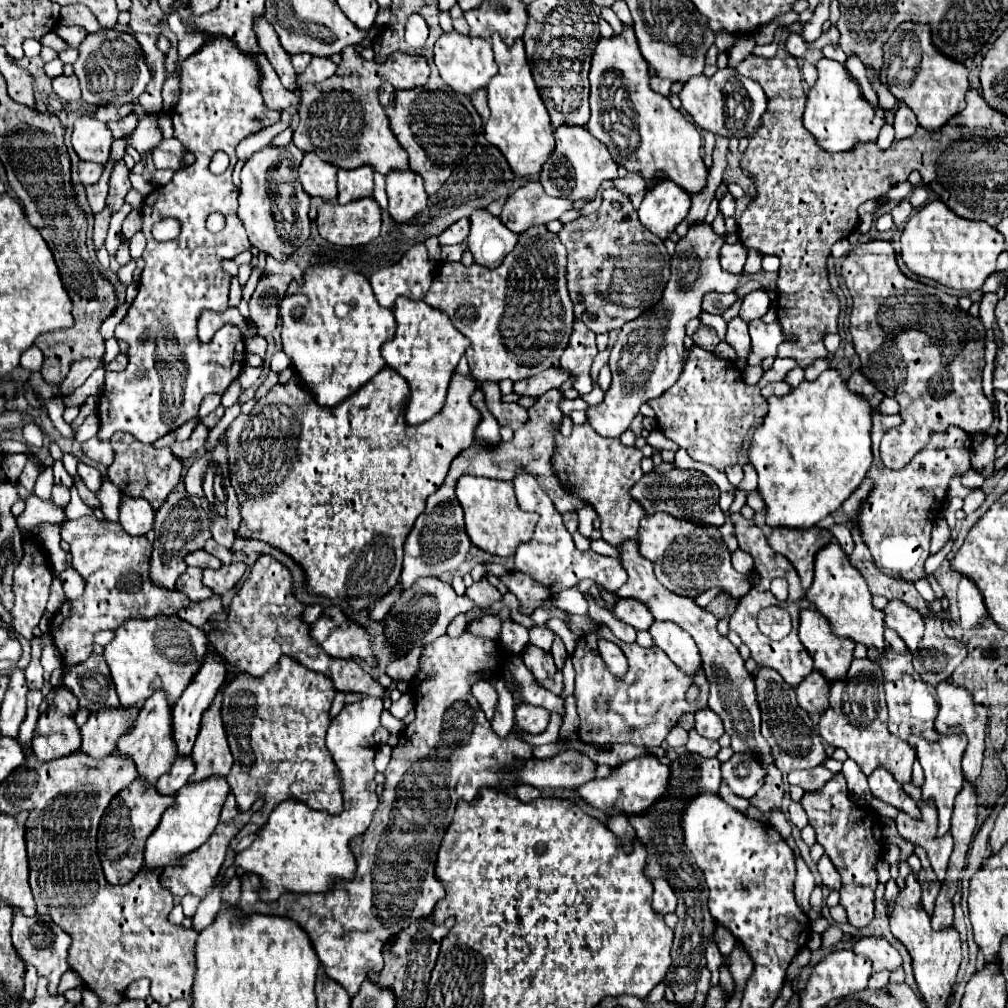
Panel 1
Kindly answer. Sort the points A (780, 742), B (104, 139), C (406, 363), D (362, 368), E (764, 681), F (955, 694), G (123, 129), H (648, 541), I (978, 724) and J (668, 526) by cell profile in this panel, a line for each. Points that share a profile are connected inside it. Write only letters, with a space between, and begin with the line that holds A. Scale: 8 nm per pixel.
A E
B
C
D
F I
G
H J

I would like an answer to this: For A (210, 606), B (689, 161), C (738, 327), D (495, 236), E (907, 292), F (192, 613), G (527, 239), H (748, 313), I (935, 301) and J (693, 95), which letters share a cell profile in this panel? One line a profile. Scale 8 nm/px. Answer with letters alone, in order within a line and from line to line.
A F
B
C
D
E I
G
H
J

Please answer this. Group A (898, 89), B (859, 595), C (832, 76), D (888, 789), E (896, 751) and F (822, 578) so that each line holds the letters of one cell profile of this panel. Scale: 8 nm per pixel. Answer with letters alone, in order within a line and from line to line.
A
B F
C
D
E

